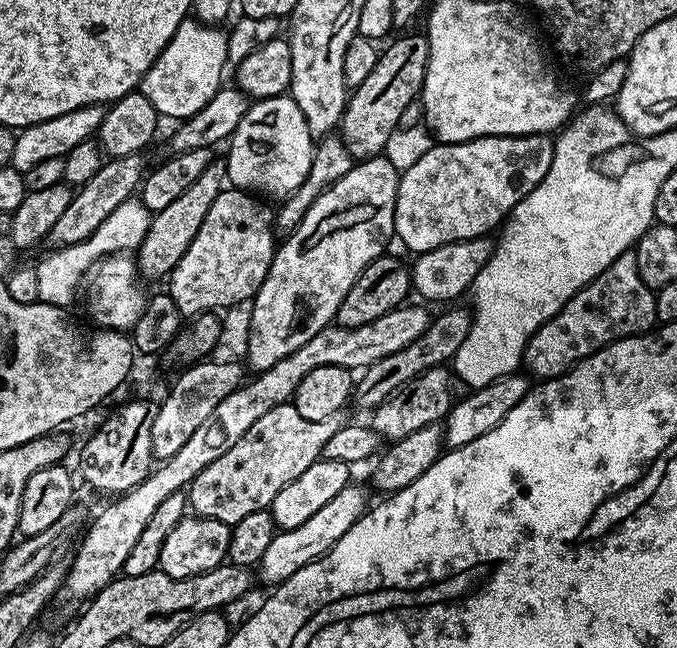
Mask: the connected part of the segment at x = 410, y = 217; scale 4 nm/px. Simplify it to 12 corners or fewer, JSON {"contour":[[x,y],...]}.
{"contour":[[548,134],[437,143],[400,176],[412,254],[495,233]]}

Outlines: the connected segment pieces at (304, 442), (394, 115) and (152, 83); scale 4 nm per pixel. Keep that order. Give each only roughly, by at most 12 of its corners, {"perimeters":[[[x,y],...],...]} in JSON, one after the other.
{"perimeters":[[[262,414],[186,489],[231,526],[323,457],[339,415]],[[400,37],[351,89],[338,135],[353,159],[383,153],[421,95],[428,37]],[[185,18],[141,80],[183,122],[216,97],[227,31]]]}

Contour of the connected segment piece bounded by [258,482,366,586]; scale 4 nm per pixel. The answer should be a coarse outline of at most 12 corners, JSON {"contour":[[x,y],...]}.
{"contour":[[349,482],[294,530],[277,531],[261,576],[283,584],[326,555],[365,511]]}

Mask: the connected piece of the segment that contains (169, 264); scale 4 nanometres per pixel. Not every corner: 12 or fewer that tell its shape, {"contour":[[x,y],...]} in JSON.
{"contour":[[225,161],[206,170],[155,213],[135,249],[145,281],[171,276],[214,198]]}

